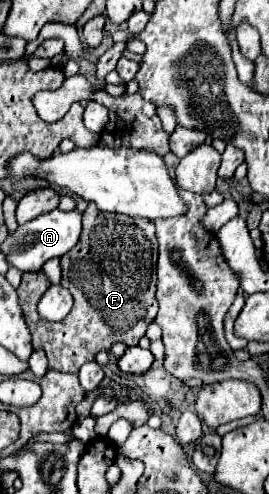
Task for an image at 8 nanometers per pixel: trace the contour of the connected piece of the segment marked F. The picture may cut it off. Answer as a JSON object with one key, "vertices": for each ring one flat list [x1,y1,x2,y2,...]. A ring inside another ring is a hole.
{"vertices":[[89,204,83,212,83,232,75,248,61,256,61,286,65,286,73,298,73,310,67,318,59,322,47,322,37,314,37,302,43,292,49,288,43,272,23,274,23,280,17,288,19,304,25,316,25,322,31,330,31,344,35,350,43,350,49,358,49,368,59,372,79,372,85,362,93,362,101,350,111,350,115,342,125,342,135,346,141,336,145,336,147,326,155,320,157,300,155,300,155,270,157,270,157,238,155,226,151,220,125,214,107,214,101,212,95,204]]}

